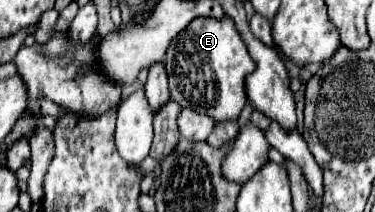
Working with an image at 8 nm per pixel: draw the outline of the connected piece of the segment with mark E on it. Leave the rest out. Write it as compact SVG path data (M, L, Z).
M198 17L186 29L182 29L166 51L166 73L170 83L170 95L180 107L206 113L216 121L236 121L238 113L246 105L244 79L256 69L256 63L246 51L240 33L230 17Z

